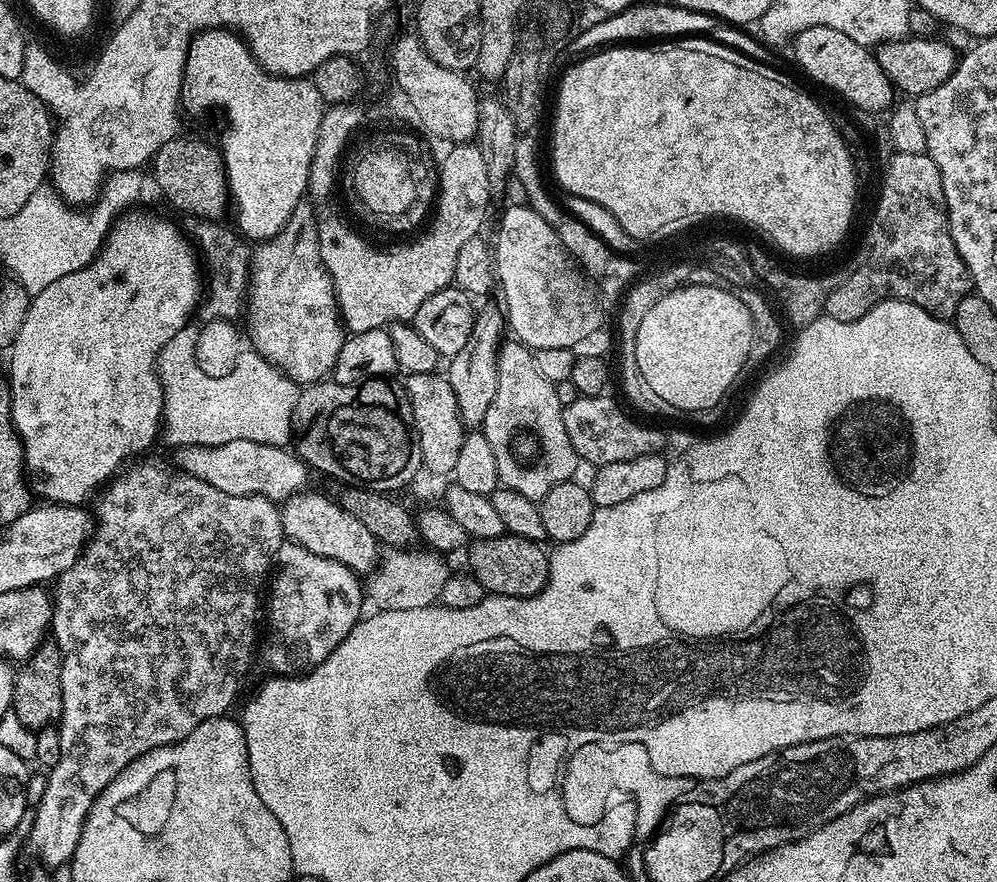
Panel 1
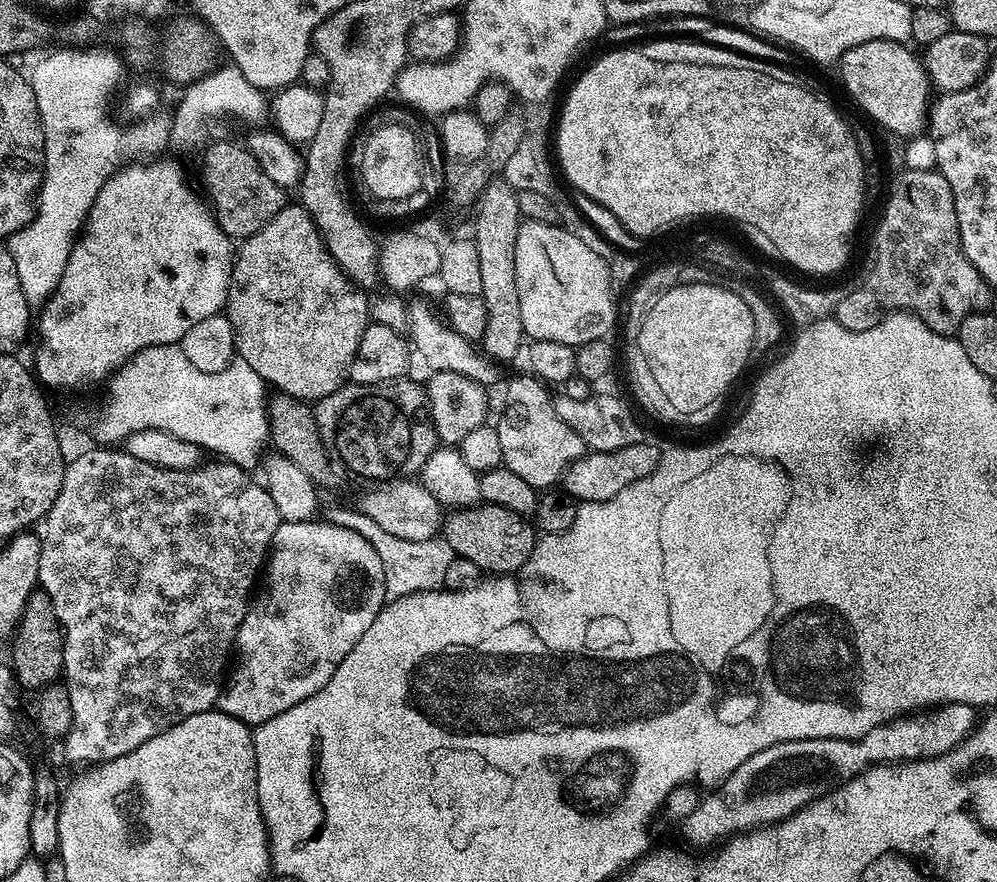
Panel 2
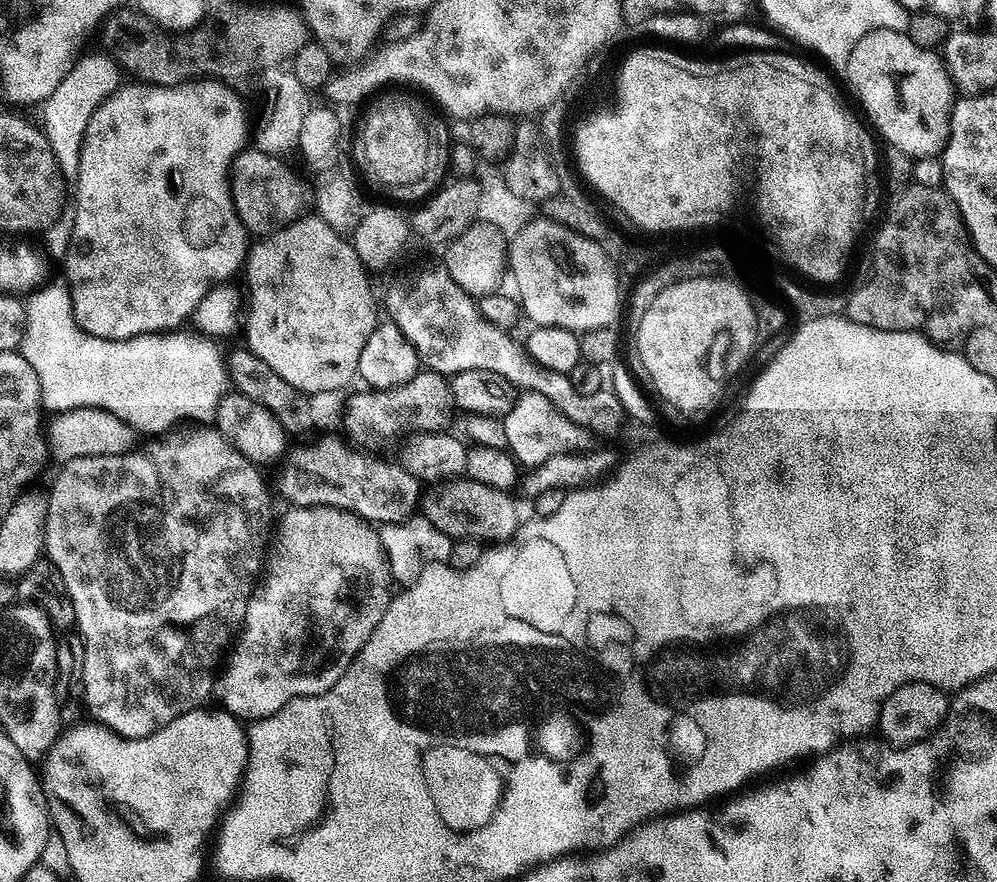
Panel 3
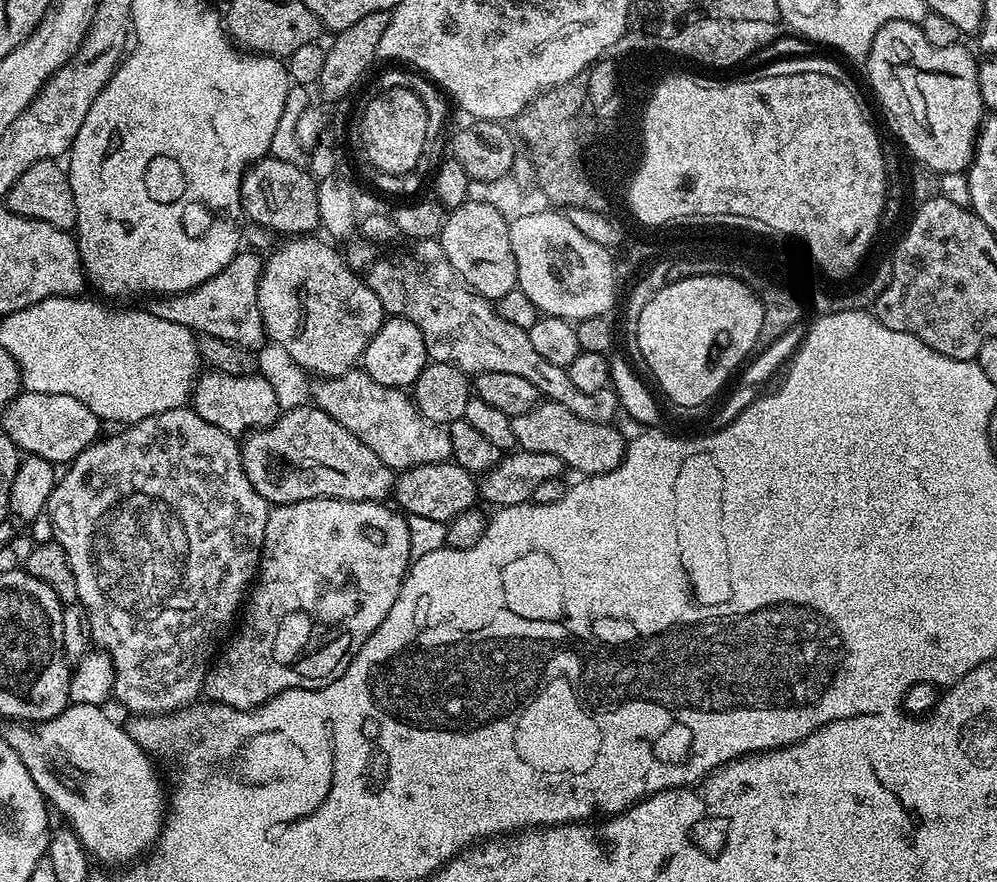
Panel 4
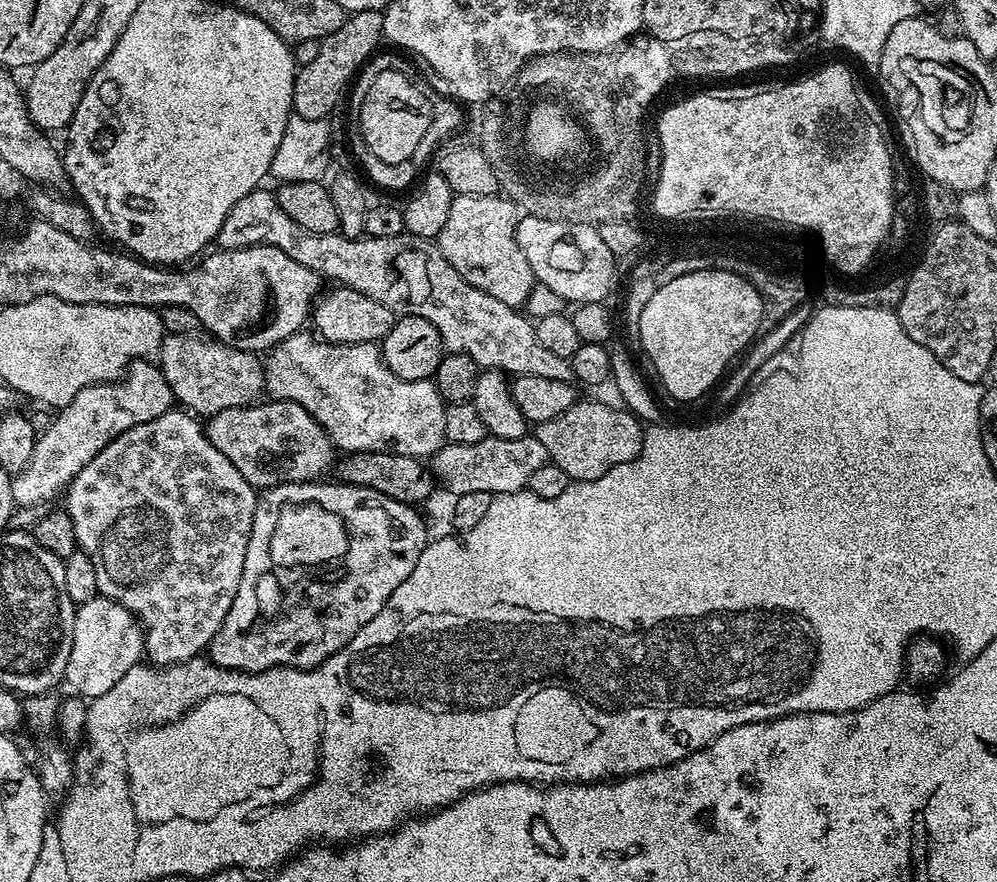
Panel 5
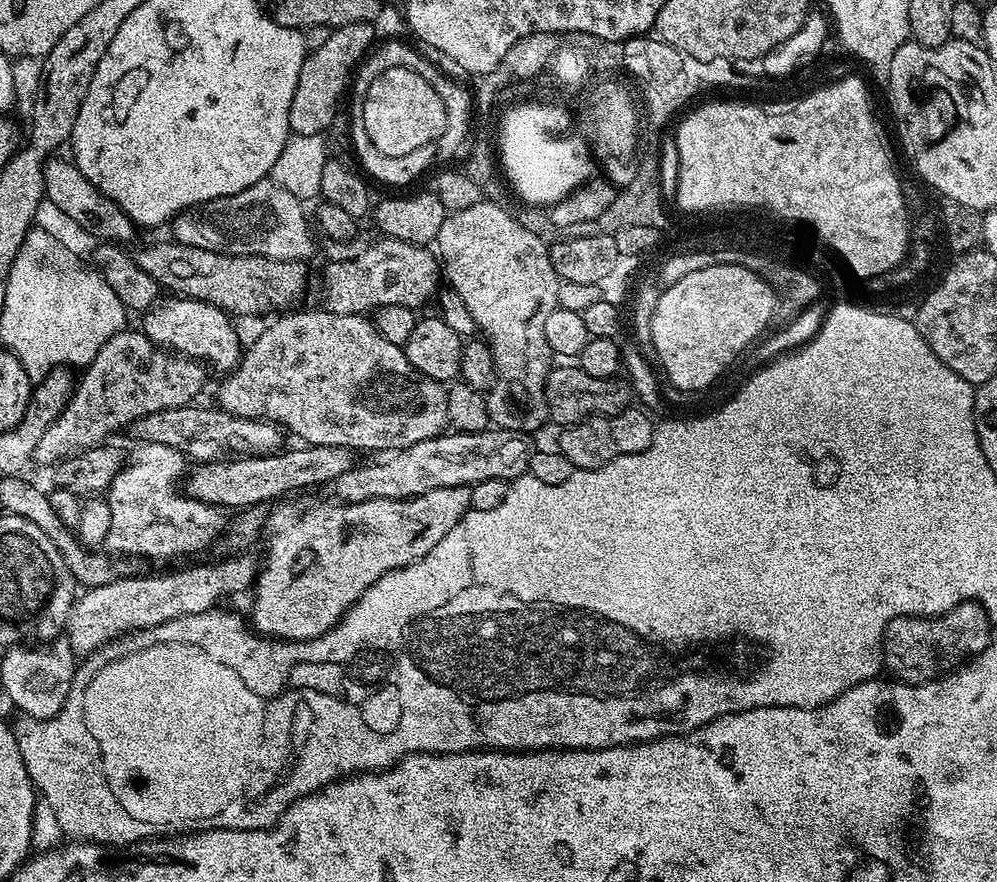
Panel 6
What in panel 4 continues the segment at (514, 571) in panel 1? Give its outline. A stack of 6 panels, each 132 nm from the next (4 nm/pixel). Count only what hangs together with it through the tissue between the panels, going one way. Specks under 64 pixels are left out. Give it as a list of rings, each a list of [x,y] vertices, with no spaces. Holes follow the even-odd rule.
[[[452,460],[405,468],[394,480],[395,500],[395,507],[408,516],[418,515],[437,522],[447,522],[458,514],[477,507],[478,480],[473,473],[462,470],[462,466]]]

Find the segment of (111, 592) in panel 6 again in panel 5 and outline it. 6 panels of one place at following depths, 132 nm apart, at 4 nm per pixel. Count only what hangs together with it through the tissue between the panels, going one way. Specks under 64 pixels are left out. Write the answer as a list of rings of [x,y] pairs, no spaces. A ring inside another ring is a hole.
[[[97,594],[76,609],[65,685],[68,684],[75,691],[73,693],[83,699],[96,699],[112,689],[127,670],[137,667],[144,653],[144,631],[139,620],[122,605]]]

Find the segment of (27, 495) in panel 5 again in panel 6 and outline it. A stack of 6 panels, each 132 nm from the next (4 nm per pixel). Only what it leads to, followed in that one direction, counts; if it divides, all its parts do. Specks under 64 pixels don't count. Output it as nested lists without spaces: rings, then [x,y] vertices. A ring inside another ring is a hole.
[[[125,330],[114,334],[98,350],[98,354],[92,363],[83,369],[84,377],[79,377],[74,391],[67,406],[62,410],[62,414],[42,434],[38,441],[38,446],[32,455],[33,461],[38,465],[49,464],[55,466],[60,461],[69,456],[76,456],[88,448],[103,445],[111,432],[116,432],[119,428],[127,429],[133,422],[146,416],[154,414],[160,410],[170,410],[183,404],[192,404],[195,396],[204,388],[204,372],[206,368],[199,360],[193,360],[191,356],[182,356],[175,352],[167,351],[163,348],[157,348],[143,331]]]

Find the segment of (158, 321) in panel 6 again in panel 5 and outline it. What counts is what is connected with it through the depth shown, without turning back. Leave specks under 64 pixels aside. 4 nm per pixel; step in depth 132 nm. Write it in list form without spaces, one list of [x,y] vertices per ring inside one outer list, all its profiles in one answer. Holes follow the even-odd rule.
[[[165,335],[158,367],[170,386],[173,397],[180,400],[189,413],[200,418],[210,418],[222,410],[244,408],[257,403],[265,391],[264,366],[255,352],[231,348],[215,338]]]

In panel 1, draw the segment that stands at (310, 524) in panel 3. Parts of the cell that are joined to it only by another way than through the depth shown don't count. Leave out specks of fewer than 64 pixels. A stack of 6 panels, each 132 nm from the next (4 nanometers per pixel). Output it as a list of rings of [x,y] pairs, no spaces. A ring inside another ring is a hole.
[[[291,542],[280,545],[276,564],[278,567],[274,572],[274,583],[266,600],[266,624],[267,620],[269,624],[268,664],[276,674],[307,674],[326,662],[332,651],[360,623],[365,611],[366,592],[363,587],[360,589],[361,577],[357,573],[330,558],[310,554],[310,550]]]

